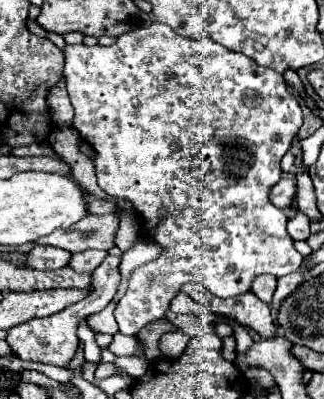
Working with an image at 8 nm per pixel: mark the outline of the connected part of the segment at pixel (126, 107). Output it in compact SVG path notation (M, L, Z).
M153 22L147 28L137 28L131 32L125 32L117 38L113 46L87 46L87 44L65 44L63 48L65 54L65 80L67 80L67 92L71 98L71 104L75 108L75 118L73 118L73 128L81 134L81 138L91 144L97 152L95 156L95 172L97 172L97 184L113 198L129 200L137 212L141 214L143 220L143 234L159 242L165 250L163 256L159 256L153 262L147 262L139 266L129 280L129 288L125 296L119 300L115 308L115 318L119 324L121 334L131 334L135 336L139 330L143 330L147 324L159 320L165 316L169 310L171 300L179 294L181 286L185 282L201 282L203 286L209 288L211 294L219 298L229 298L237 296L249 290L251 282L259 274L273 274L277 278L285 274L293 274L301 270L301 260L303 256L293 248L293 240L287 234L287 214L279 208L275 208L269 202L269 190L273 184L279 182L281 178L281 158L283 154L291 148L303 118L301 118L301 108L297 98L289 92L285 80L281 74L273 72L271 68L263 68L255 64L251 58L239 52L231 52L225 46L205 38L205 40L191 40L185 36L175 34L167 24Z

